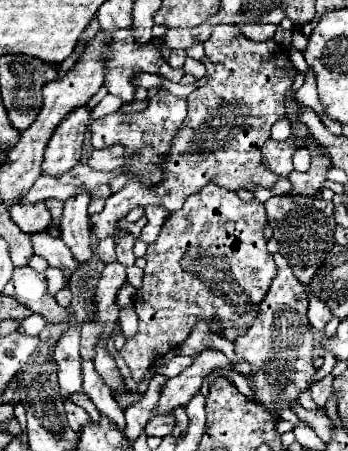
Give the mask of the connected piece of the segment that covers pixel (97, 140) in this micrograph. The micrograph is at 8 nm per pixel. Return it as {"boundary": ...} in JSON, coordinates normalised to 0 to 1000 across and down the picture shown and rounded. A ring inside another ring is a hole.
{"boundary":[[[460,195],[448,213],[425,222],[420,244],[391,253],[351,253],[328,248],[299,262],[282,262],[264,271],[264,324],[270,328],[310,328],[322,319],[356,324],[356,348],[362,355],[379,346],[379,337],[402,337],[402,357],[374,368],[374,395],[391,395],[420,417],[443,417],[471,399],[471,373],[466,364],[489,350],[489,315],[500,297],[511,293],[517,275],[534,262],[534,222],[489,208],[483,200]],[[471,355],[471,359],[466,359]]]}

